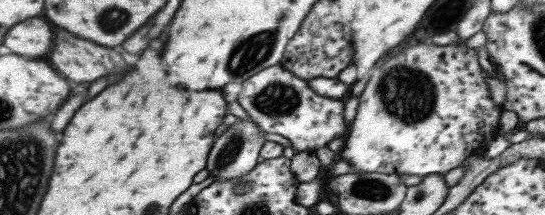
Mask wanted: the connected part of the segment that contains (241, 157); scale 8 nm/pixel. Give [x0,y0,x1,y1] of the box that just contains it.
[205,118,266,180]

